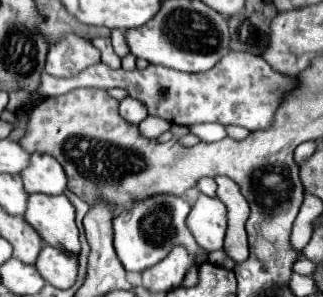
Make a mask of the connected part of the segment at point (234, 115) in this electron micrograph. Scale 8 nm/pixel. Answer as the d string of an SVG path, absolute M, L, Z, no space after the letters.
M229 51L213 69L205 73L183 73L161 65L149 65L143 71L113 71L103 63L85 69L73 79L59 79L43 73L41 85L37 87L37 95L63 95L79 87L123 87L129 91L131 97L147 105L149 115L157 115L175 125L189 127L193 123L217 121L221 125L241 125L249 131L255 131L267 129L271 125L275 109L279 107L283 95L295 87L295 77L273 71L259 55Z

